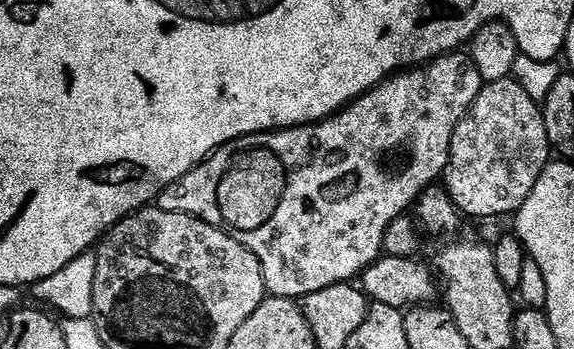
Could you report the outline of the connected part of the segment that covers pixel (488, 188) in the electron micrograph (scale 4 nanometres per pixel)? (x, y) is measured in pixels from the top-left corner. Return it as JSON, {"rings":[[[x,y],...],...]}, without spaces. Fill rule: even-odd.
{"rings":[[[510,77],[481,85],[472,109],[456,126],[442,182],[461,215],[515,215],[548,167],[550,147],[541,103],[537,99],[535,102],[527,88],[516,81]]]}

